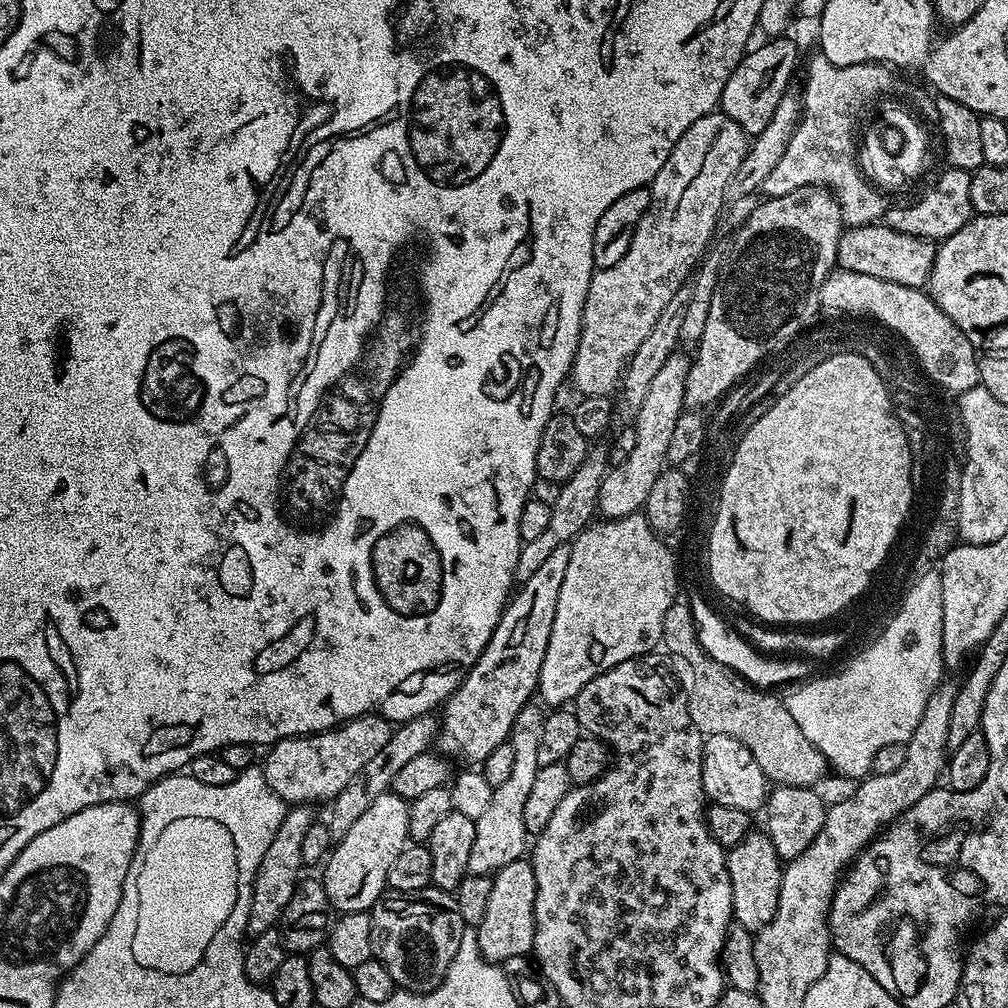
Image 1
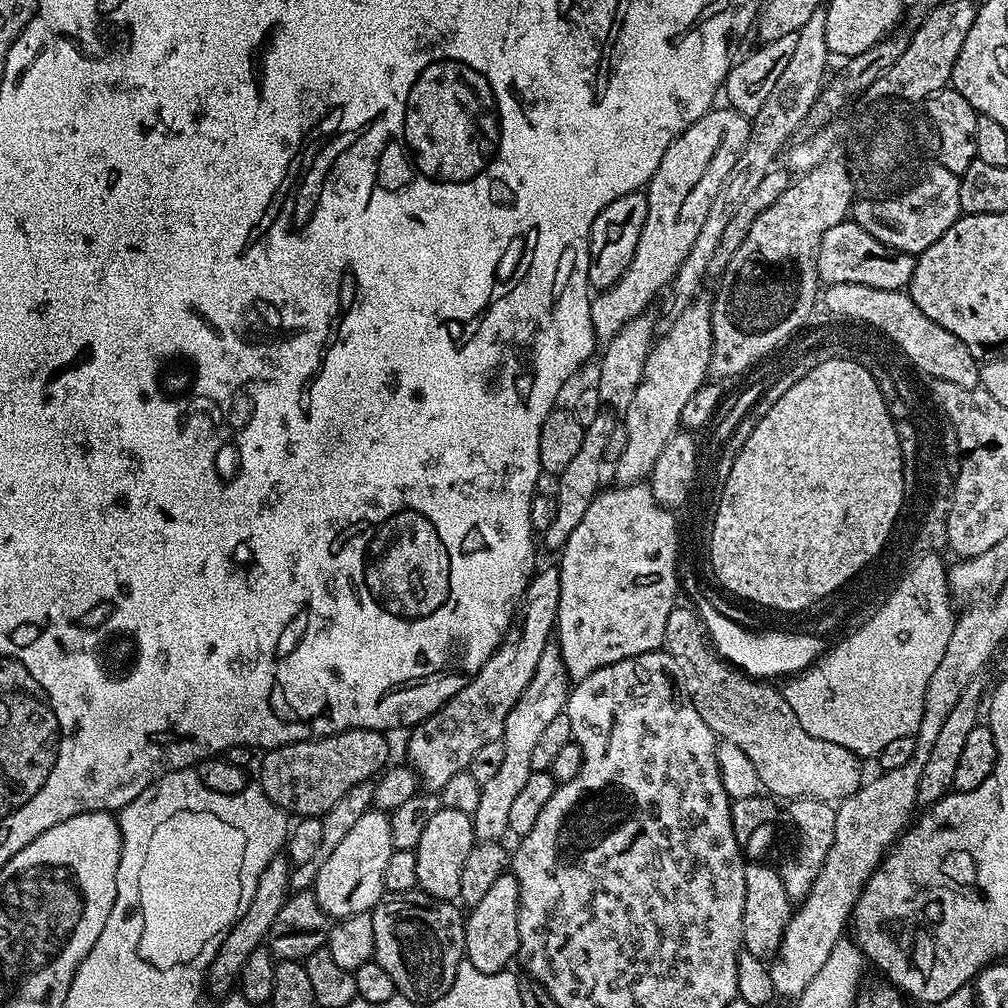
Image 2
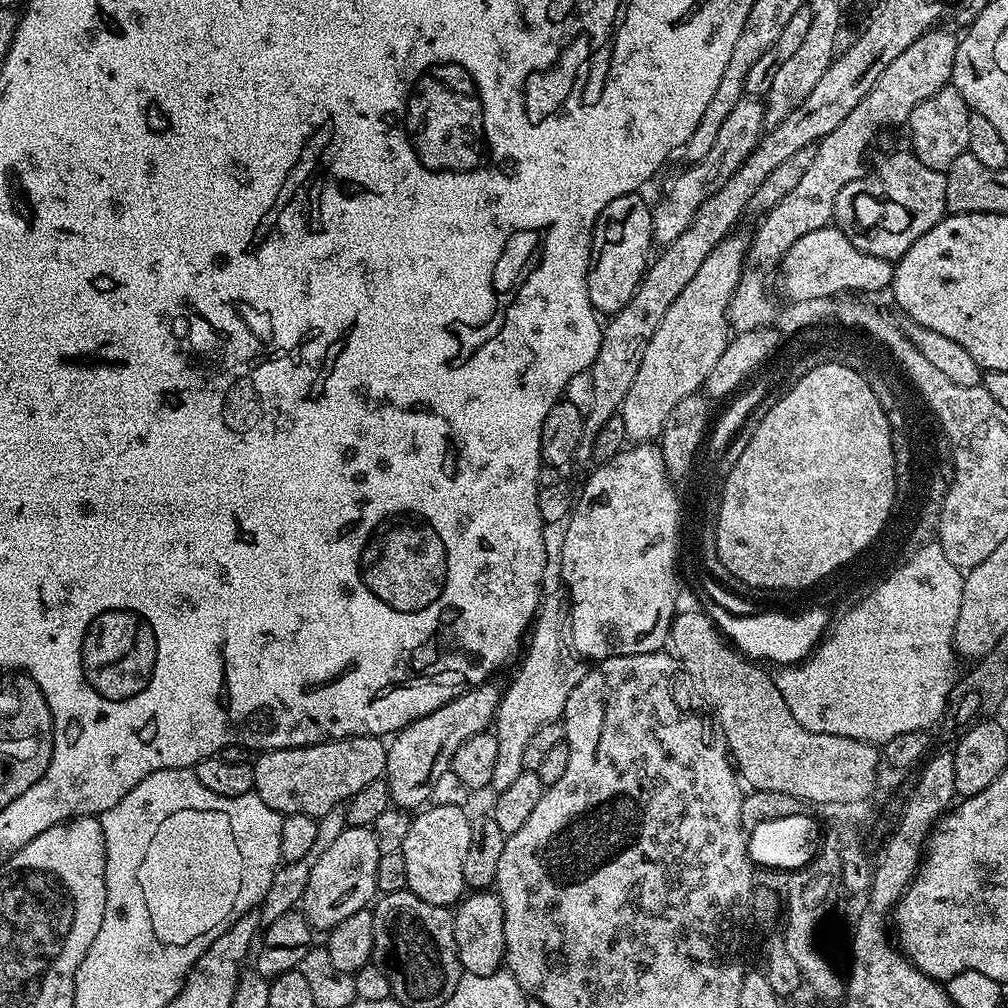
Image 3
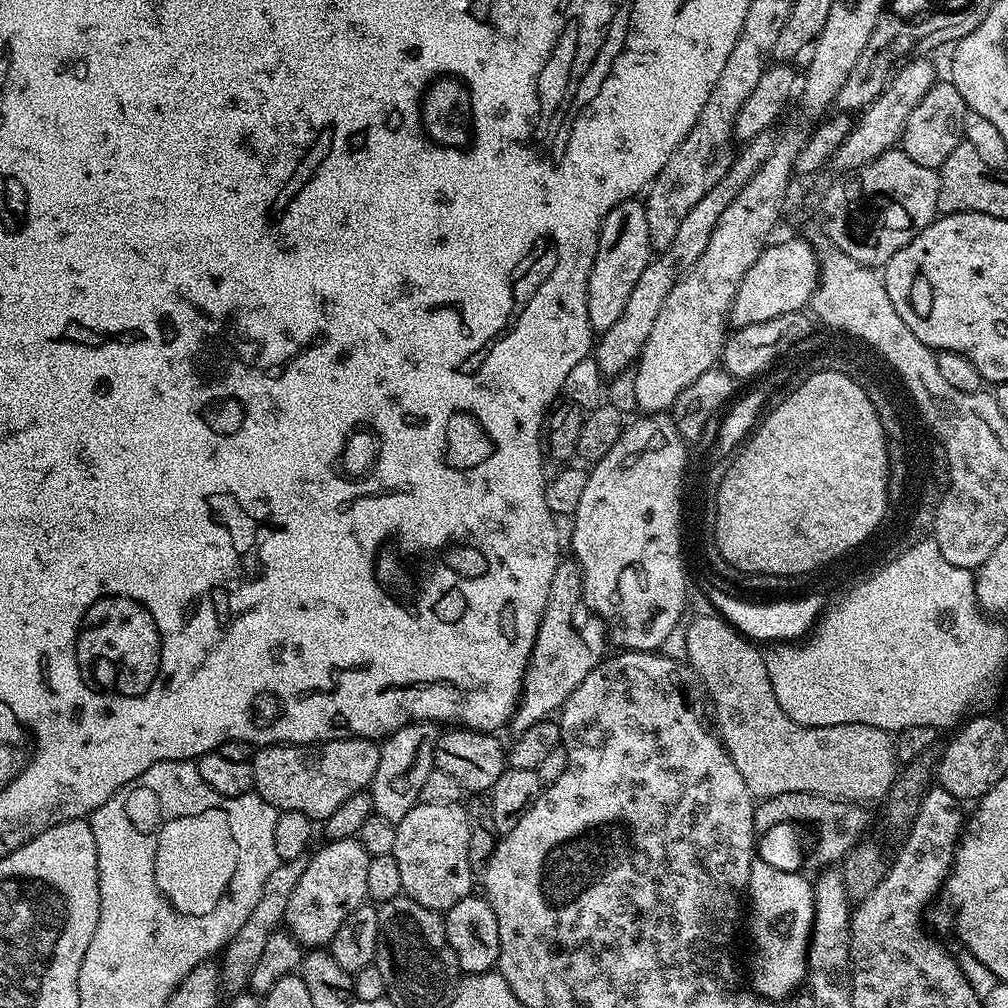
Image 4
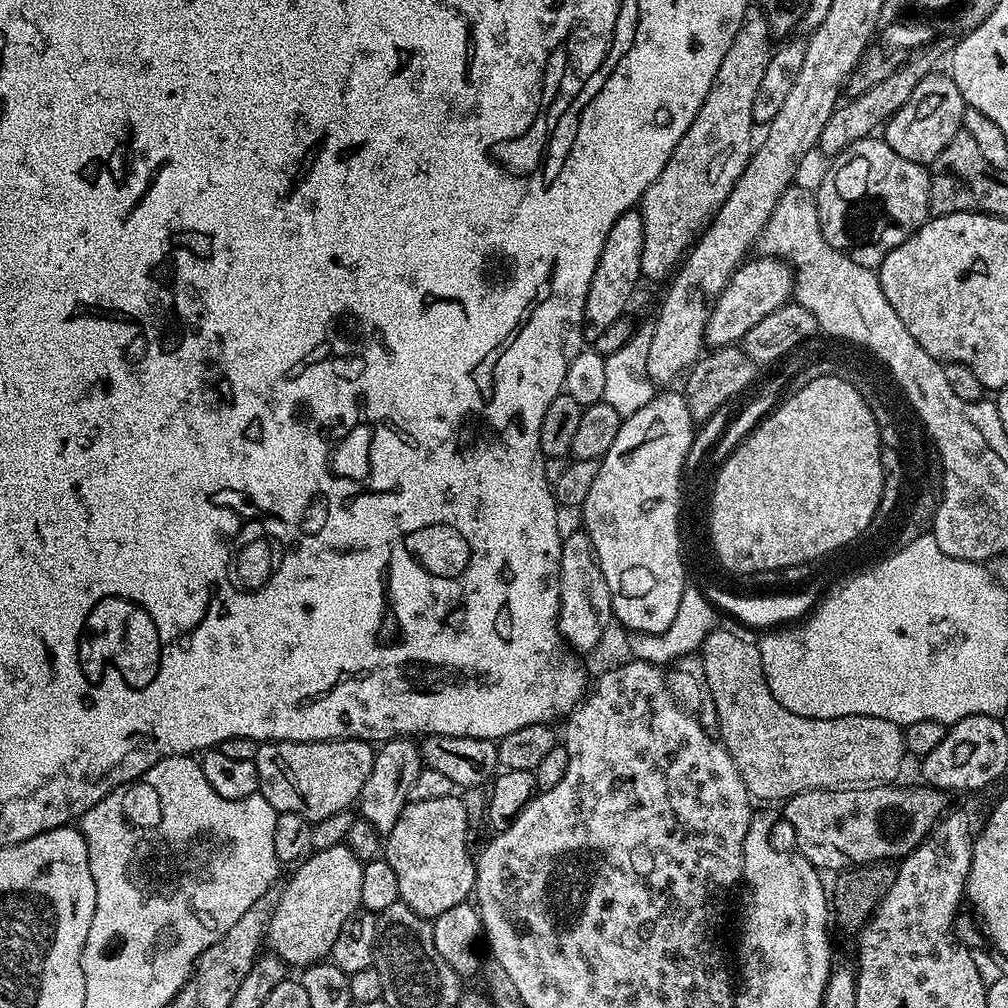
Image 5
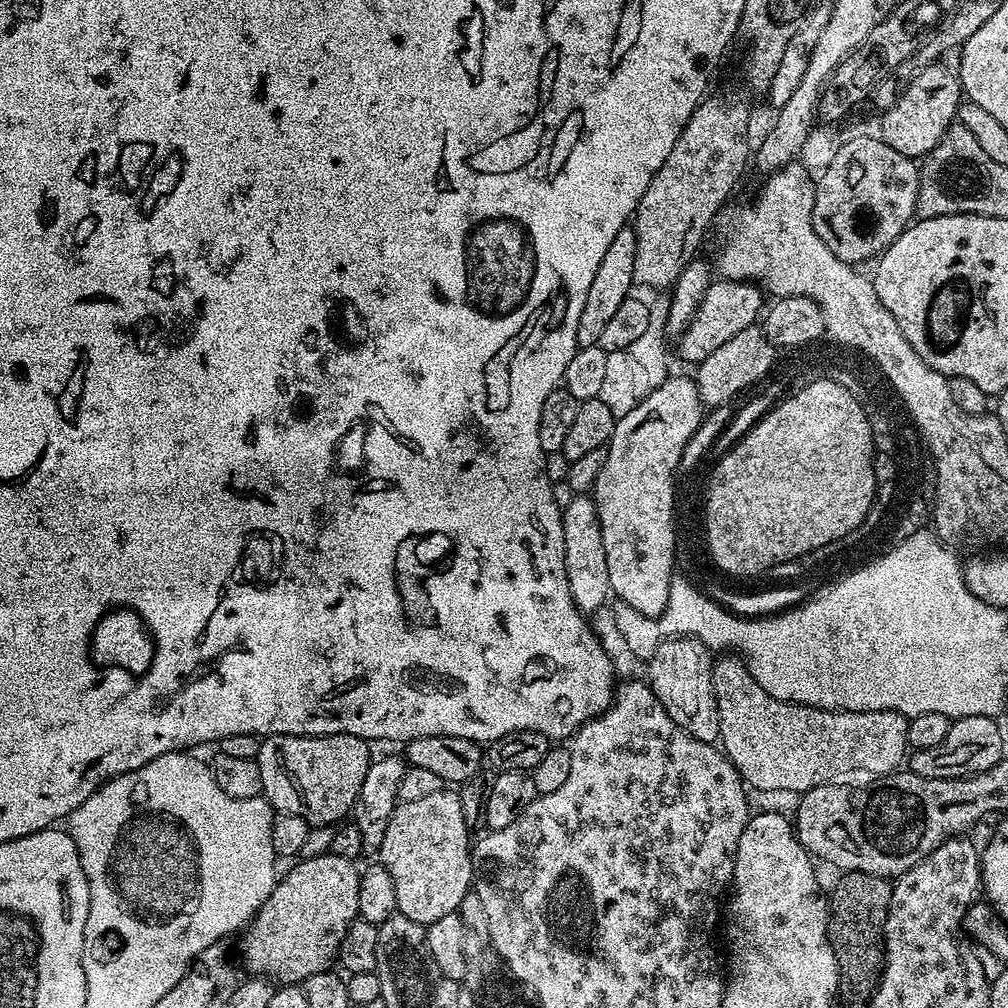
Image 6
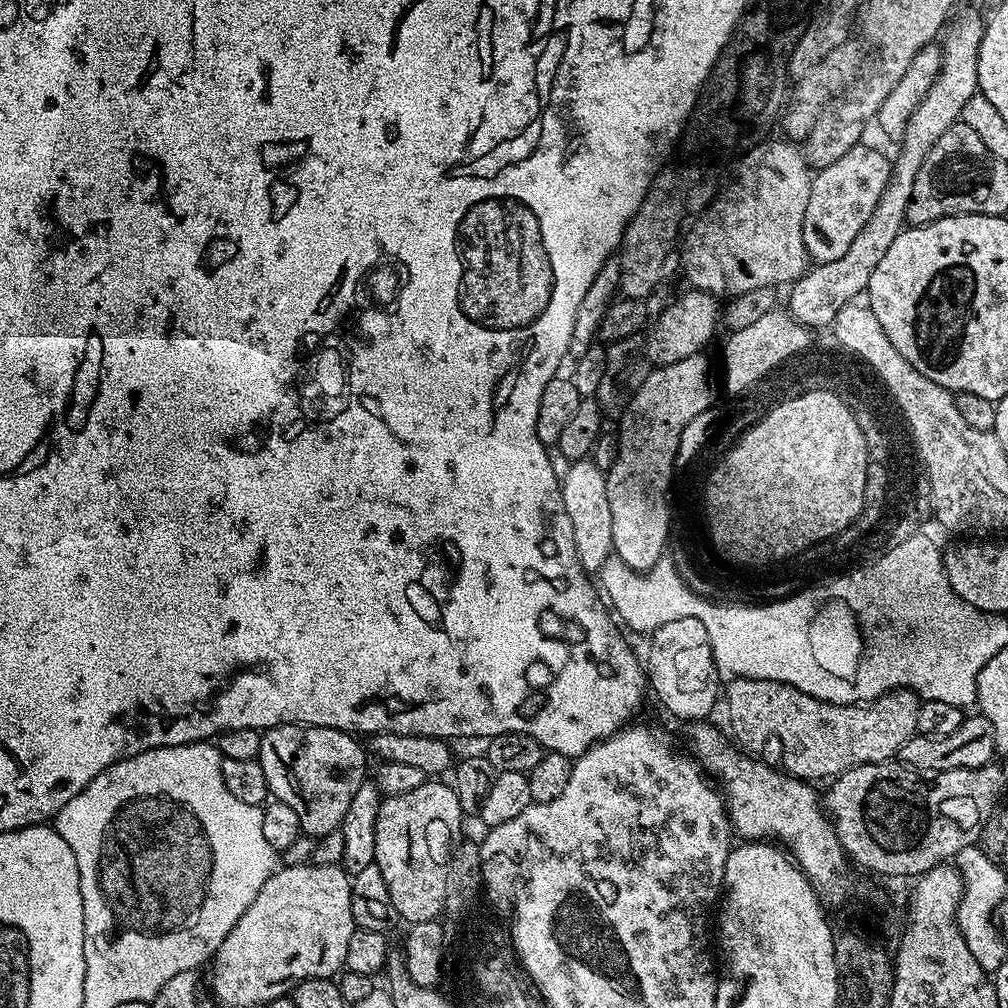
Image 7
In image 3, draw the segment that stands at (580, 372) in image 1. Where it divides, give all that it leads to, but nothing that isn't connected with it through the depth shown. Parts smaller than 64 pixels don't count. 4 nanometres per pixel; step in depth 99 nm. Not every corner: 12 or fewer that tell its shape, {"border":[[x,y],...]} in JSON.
{"border":[[764,104],[730,110],[710,150],[664,184],[652,238],[674,242],[764,136]]}

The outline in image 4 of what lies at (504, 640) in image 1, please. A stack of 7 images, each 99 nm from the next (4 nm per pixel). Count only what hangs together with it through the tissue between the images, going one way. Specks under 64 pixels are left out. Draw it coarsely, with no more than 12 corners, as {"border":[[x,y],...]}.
{"border":[[417,722],[380,744],[375,815],[396,825],[434,770],[437,725]]}

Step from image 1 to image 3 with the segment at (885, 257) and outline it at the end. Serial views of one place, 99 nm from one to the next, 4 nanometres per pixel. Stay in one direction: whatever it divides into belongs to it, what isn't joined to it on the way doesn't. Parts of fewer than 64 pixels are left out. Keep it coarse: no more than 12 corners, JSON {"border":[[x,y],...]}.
{"border":[[839,228],[802,234],[778,269],[792,302],[891,289],[893,261]]}

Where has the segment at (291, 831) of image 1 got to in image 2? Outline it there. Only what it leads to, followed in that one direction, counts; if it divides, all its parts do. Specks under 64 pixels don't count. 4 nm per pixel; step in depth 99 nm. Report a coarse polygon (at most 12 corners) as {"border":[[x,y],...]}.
{"border":[[276,856],[246,914],[228,931],[206,984],[233,991],[246,958],[267,941],[288,901],[292,868]]}

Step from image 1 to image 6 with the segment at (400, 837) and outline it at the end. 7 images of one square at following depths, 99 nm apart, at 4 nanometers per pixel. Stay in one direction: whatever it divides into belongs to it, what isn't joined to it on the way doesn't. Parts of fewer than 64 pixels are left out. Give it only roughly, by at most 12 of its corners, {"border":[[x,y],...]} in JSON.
{"border":[[300,860],[252,917],[244,964],[284,986],[329,971],[361,869]]}

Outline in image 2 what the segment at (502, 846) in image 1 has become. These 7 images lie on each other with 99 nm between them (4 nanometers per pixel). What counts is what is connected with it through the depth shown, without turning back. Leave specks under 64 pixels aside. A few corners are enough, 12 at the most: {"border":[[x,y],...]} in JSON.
{"border":[[549,642],[506,714],[502,767],[480,785],[480,842],[508,832],[530,757],[567,709],[570,681]]}

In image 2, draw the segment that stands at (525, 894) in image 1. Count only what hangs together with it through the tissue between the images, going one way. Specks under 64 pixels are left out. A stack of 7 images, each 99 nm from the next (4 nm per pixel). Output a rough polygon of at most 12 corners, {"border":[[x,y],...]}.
{"border":[[502,875],[467,913],[464,955],[482,974],[517,959],[518,882]]}

